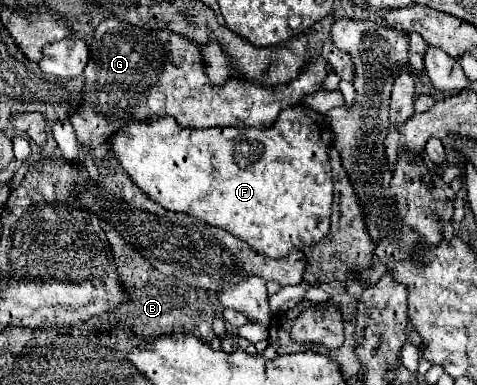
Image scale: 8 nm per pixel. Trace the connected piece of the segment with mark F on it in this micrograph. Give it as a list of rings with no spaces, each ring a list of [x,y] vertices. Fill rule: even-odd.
[[[295,105],[295,107],[287,107],[279,113],[277,121],[269,127],[269,129],[235,129],[235,127],[213,127],[213,129],[191,129],[191,127],[181,127],[175,119],[171,117],[159,117],[153,119],[151,123],[143,123],[143,121],[135,121],[131,125],[127,125],[125,129],[121,129],[113,139],[111,139],[111,151],[115,155],[115,159],[123,165],[123,169],[129,173],[129,177],[137,183],[137,187],[149,195],[153,201],[157,201],[159,205],[163,205],[169,211],[183,211],[189,213],[201,221],[207,221],[215,227],[221,227],[233,235],[237,235],[239,239],[247,241],[249,247],[253,247],[255,251],[269,255],[269,257],[283,257],[289,255],[291,251],[297,249],[305,249],[311,243],[319,243],[327,231],[329,231],[329,217],[331,217],[331,197],[333,197],[333,177],[331,177],[331,165],[329,165],[329,147],[331,147],[331,127],[325,121],[323,113],[313,111],[307,105]]]

